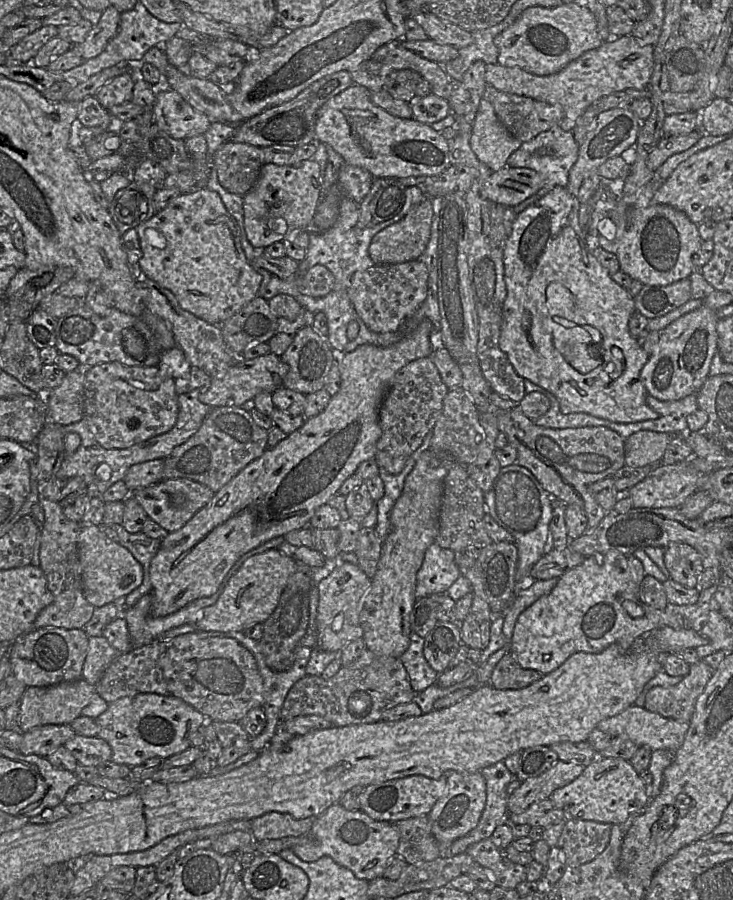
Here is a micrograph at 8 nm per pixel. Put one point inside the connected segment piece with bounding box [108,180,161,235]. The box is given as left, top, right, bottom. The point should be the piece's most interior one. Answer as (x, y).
(133, 205)

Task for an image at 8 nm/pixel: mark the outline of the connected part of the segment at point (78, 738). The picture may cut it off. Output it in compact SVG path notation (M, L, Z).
M76 734L64 746L80 765L97 766L103 762L111 761L112 749L100 737L87 737Z

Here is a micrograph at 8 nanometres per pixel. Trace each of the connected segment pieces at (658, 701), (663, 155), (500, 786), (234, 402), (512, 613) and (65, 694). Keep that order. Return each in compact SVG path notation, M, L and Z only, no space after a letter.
M703 659L694 663L689 673L678 684L653 687L647 693L644 707L661 716L689 722L698 697L714 672Z
M699 128L686 135L662 137L648 156L648 168L655 172L670 156L694 146L702 134Z
M504 761L483 768L480 772L486 781L485 808L478 825L467 835L444 849L444 855L448 857L464 853L472 844L490 838L495 829L508 820L507 802L509 795L507 786L516 775L508 770Z
M269 352L266 355L254 359L246 360L241 357L241 361L235 363L225 374L213 378L210 385L201 388L199 400L213 408L243 405L255 398L261 392L274 393L283 387L283 381L288 372L288 365L281 357Z
M558 577L545 580L534 580L526 589L518 592L512 605L503 616L504 622L502 632L508 645L510 645L516 620L520 613L541 596L548 594L555 587L557 582Z
M82 677L48 687L27 687L20 700L19 730L25 733L45 725L70 725L81 715L95 692L96 687Z

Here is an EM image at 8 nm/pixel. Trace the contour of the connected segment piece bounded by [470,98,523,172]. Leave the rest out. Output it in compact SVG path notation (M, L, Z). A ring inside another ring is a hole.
M482 98L472 125L470 147L493 172L507 165L510 155L523 142L513 137L498 120L493 105Z

